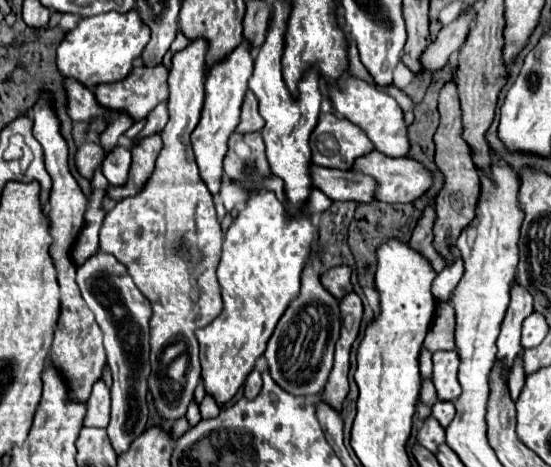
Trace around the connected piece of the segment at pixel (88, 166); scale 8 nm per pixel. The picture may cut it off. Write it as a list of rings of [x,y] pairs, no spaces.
[[[86,142],[76,152],[76,166],[84,178],[92,178],[94,170],[102,164],[106,152],[98,142]]]

